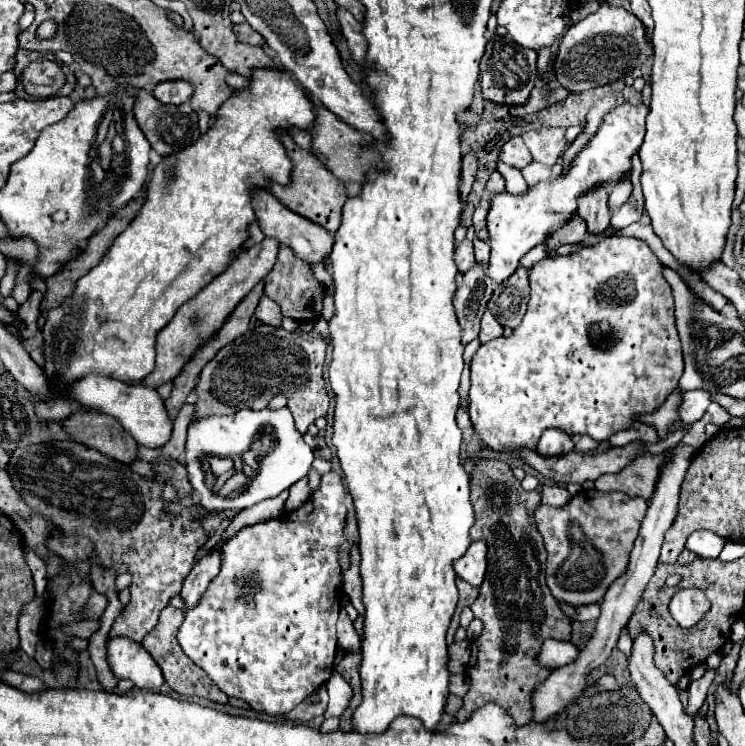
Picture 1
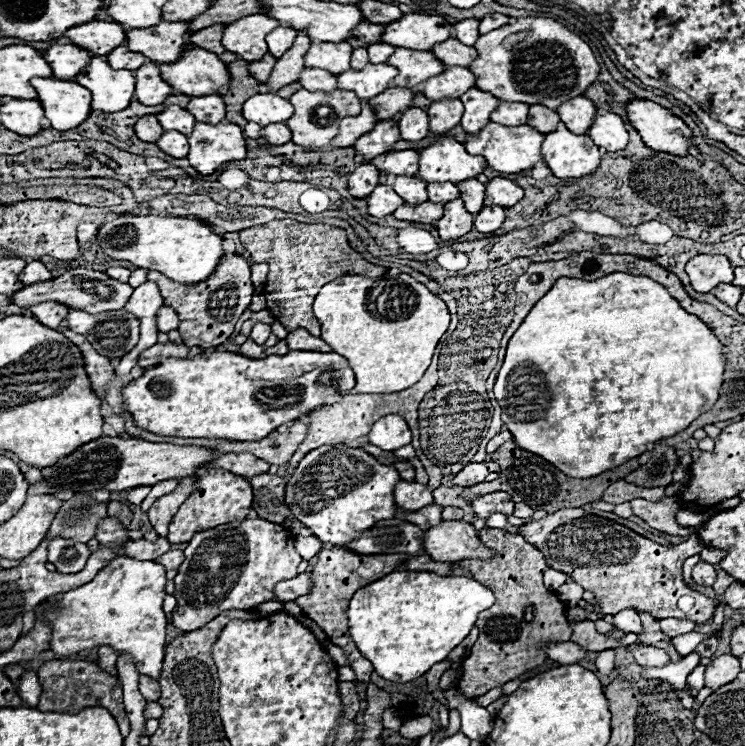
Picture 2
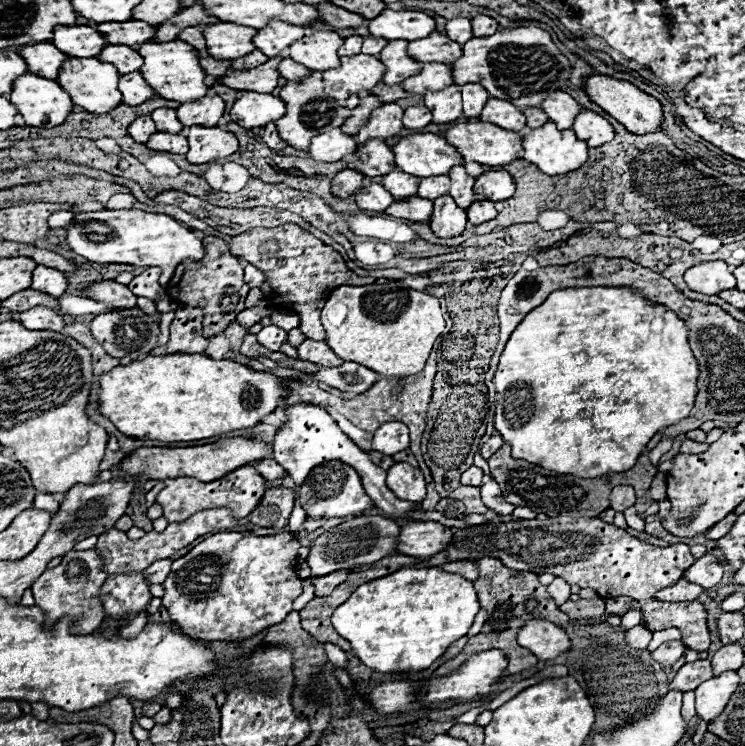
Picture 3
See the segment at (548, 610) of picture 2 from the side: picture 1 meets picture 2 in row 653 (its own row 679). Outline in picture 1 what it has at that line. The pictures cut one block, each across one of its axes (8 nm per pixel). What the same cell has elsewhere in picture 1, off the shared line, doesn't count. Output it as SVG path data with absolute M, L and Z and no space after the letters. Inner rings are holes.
M478 460L472 472L470 480L470 500L476 512L476 524L472 526L470 538L472 540L482 540L488 544L488 570L486 578L480 586L480 596L476 602L470 606L474 616L484 622L484 632L474 640L474 646L478 652L472 652L470 658L470 692L464 696L464 706L458 710L456 718L460 722L468 720L476 708L486 706L488 702L494 702L506 710L508 716L514 718L516 726L524 726L532 720L532 706L530 706L530 696L532 690L538 682L546 680L554 668L542 666L538 662L540 648L544 640L554 638L554 640L570 640L572 638L572 622L560 612L550 588L546 586L546 548L544 540L536 528L534 522L534 512L540 506L540 492L532 490L526 492L522 490L520 482L514 478L512 470L508 464L500 460Z

